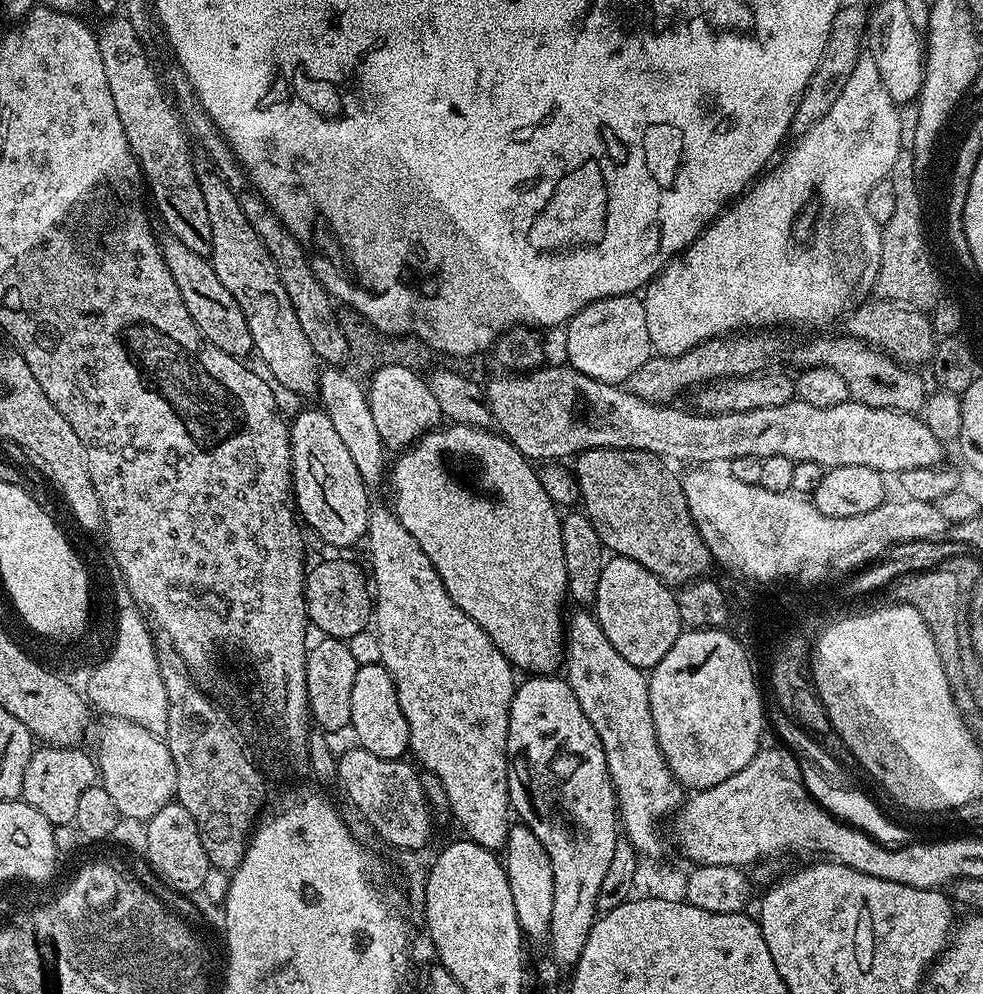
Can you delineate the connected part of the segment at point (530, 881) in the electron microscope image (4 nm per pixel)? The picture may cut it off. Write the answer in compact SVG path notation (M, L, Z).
M523 822L513 823L502 849L502 863L504 871L508 873L510 898L514 898L514 910L518 914L521 933L529 941L547 941L550 913L554 910L554 870L550 866L550 854L546 854L546 846L534 838Z

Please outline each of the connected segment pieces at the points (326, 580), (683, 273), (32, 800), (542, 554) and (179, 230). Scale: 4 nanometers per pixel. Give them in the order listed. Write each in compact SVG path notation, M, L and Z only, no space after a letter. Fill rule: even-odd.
M324 560L307 569L304 582L304 597L306 598L306 610L311 627L316 628L325 637L347 641L354 634L365 631L374 620L374 592L370 587L369 577L356 564L348 560Z
M870 54L861 55L858 66L854 66L854 74L846 78L846 86L842 86L842 94L838 94L838 102L830 106L826 118L822 118L822 122L818 122L808 133L799 137L795 141L796 145L789 150L788 157L776 169L773 167L767 175L757 179L750 190L745 191L735 203L725 208L689 248L685 248L675 260L669 260L660 271L660 275L655 276L643 289L646 330L650 330L653 353L658 356L685 354L691 347L716 336L729 335L733 330L772 330L775 324L832 324L836 319L848 316L861 303L868 300L873 295L879 278L882 228L866 211L866 194L870 194L872 187L897 167L902 147L900 112L901 109L892 101L890 94L886 94L886 86L882 86L882 74L878 74L874 58Z
M40 746L33 751L26 766L26 778L22 778L20 795L24 803L34 806L34 810L38 810L38 814L42 814L42 818L46 818L53 826L72 824L78 814L78 801L81 800L82 793L97 783L95 759L89 753L87 756L82 749L80 746Z
M445 423L437 426L430 432L424 433L411 448L401 451L400 456L390 468L390 484L396 487L396 504L394 511L396 517L410 530L410 535L414 537L414 542L422 546L422 554L430 558L434 570L438 570L438 578L442 578L442 586L446 586L446 594L454 598L458 610L462 610L498 646L498 650L508 659L513 669L524 671L524 674L552 674L557 671L556 667L561 667L566 656L566 611L564 612L564 600L568 596L565 559L562 550L562 526L560 525L562 516L557 505L546 494L546 490L540 481L540 472L534 467L533 461L520 453L515 446L499 431L488 428L475 428L469 424Z
M115 14L103 21L104 25L96 32L98 50L102 54L102 67L106 69L106 83L110 86L110 94L114 97L114 106L118 110L118 118L122 121L122 130L126 134L126 142L130 142L130 150L140 164L140 176L148 183L148 192L156 203L156 212L164 221L170 234L174 234L189 250L195 254L211 257L212 239L210 238L210 213L206 211L206 201L202 198L202 186L198 186L194 151L188 145L189 133L185 123L170 99L161 73L152 65L148 52L144 49L145 41L130 26L130 22L122 14Z

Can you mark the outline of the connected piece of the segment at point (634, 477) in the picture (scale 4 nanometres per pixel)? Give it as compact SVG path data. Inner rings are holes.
M592 448L579 453L575 457L574 462L576 462L576 464L572 466L572 472L576 478L579 499L582 504L584 502L582 511L585 516L588 516L594 526L594 530L598 530L598 538L604 543L605 549L607 549L609 553L630 558L634 562L638 562L638 566L646 566L646 570L650 570L650 574L654 574L658 579L664 581L664 583L669 586L691 584L692 581L701 579L701 577L707 573L704 571L706 571L708 567L713 567L714 561L711 552L707 549L706 542L703 541L698 526L692 521L691 514L688 512L681 481L678 479L678 476L676 478L675 474L667 468L669 465L665 463L661 457L648 452L639 452L638 449Z

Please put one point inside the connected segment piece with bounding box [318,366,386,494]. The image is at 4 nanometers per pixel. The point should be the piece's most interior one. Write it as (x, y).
(345, 402)

